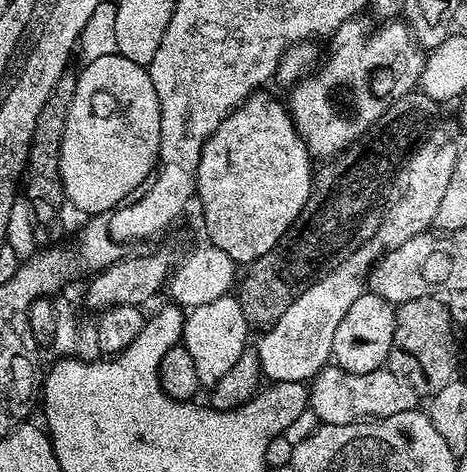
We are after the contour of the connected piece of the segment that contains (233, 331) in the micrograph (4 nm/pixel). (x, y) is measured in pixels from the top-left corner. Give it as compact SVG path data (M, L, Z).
M232 295L220 297L216 301L195 307L185 316L183 320L182 344L193 358L198 379L203 388L212 388L224 376L224 373L230 371L230 368L236 364L236 360L239 359L243 351L248 347L248 341L246 341L248 333L250 333L249 323L244 317L238 299Z

